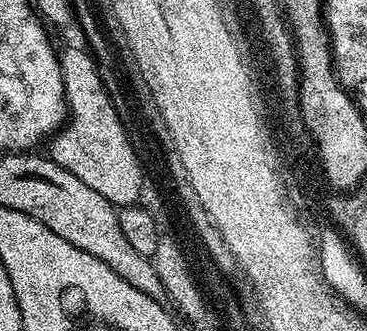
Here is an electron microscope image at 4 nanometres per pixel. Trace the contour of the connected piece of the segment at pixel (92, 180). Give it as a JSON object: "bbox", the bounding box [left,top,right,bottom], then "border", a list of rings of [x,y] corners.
{"bbox":[50,46,144,206],"border":[[[83,46],[82,48],[62,49],[59,52],[59,65],[63,75],[63,93],[67,96],[67,119],[63,127],[50,137],[51,160],[57,162],[57,166],[69,170],[69,174],[77,174],[77,178],[81,178],[85,186],[93,186],[93,190],[97,190],[97,194],[101,194],[101,198],[105,198],[109,203],[116,206],[136,203],[144,190],[144,166],[135,152],[128,125],[123,125],[123,120],[119,117],[119,112],[115,109],[115,104],[111,101],[106,86],[103,85],[104,73],[96,63],[95,57]]]}

